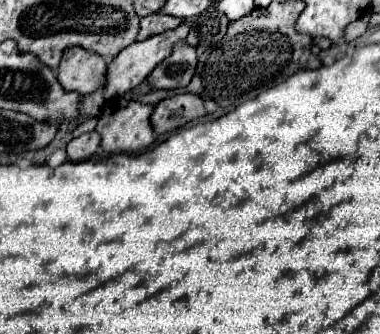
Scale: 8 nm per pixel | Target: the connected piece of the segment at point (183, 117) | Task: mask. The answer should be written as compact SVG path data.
M182 93L160 101L152 111L150 123L154 133L164 135L164 133L182 129L204 115L206 115L206 109L202 99L192 93Z

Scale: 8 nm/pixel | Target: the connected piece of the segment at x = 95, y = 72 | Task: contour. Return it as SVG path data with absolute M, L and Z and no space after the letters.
M68 47L58 65L58 81L66 91L76 91L80 95L94 93L104 87L106 61L98 53L82 47Z

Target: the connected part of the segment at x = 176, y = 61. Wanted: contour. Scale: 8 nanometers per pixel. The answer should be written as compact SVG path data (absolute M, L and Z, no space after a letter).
M178 41L172 49L172 55L156 65L156 69L146 77L152 89L178 89L186 87L196 73L196 49Z

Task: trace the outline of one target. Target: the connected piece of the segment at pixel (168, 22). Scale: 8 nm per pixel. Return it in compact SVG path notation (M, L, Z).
M152 13L148 17L144 17L140 21L140 33L136 37L136 41L142 41L142 39L148 39L152 35L158 35L158 33L164 33L168 29L174 29L182 23L182 19L178 17L170 17L170 15L162 15L162 13Z

